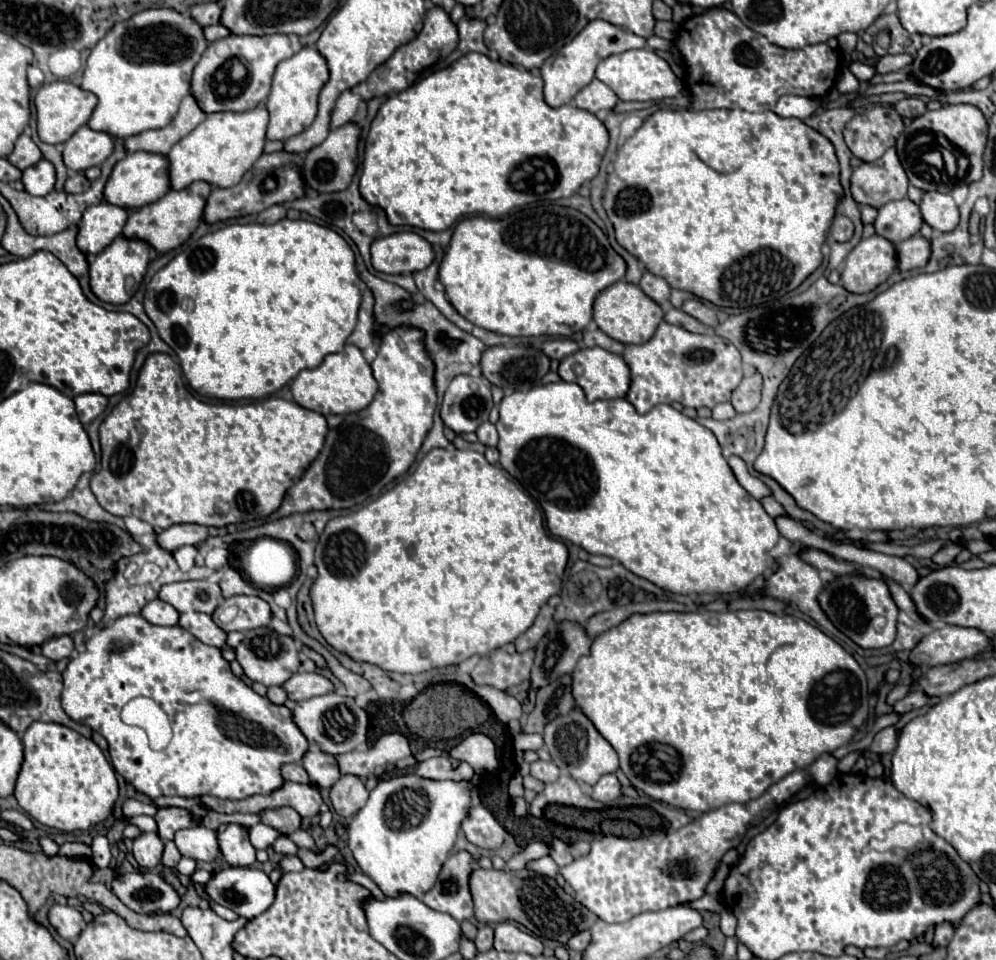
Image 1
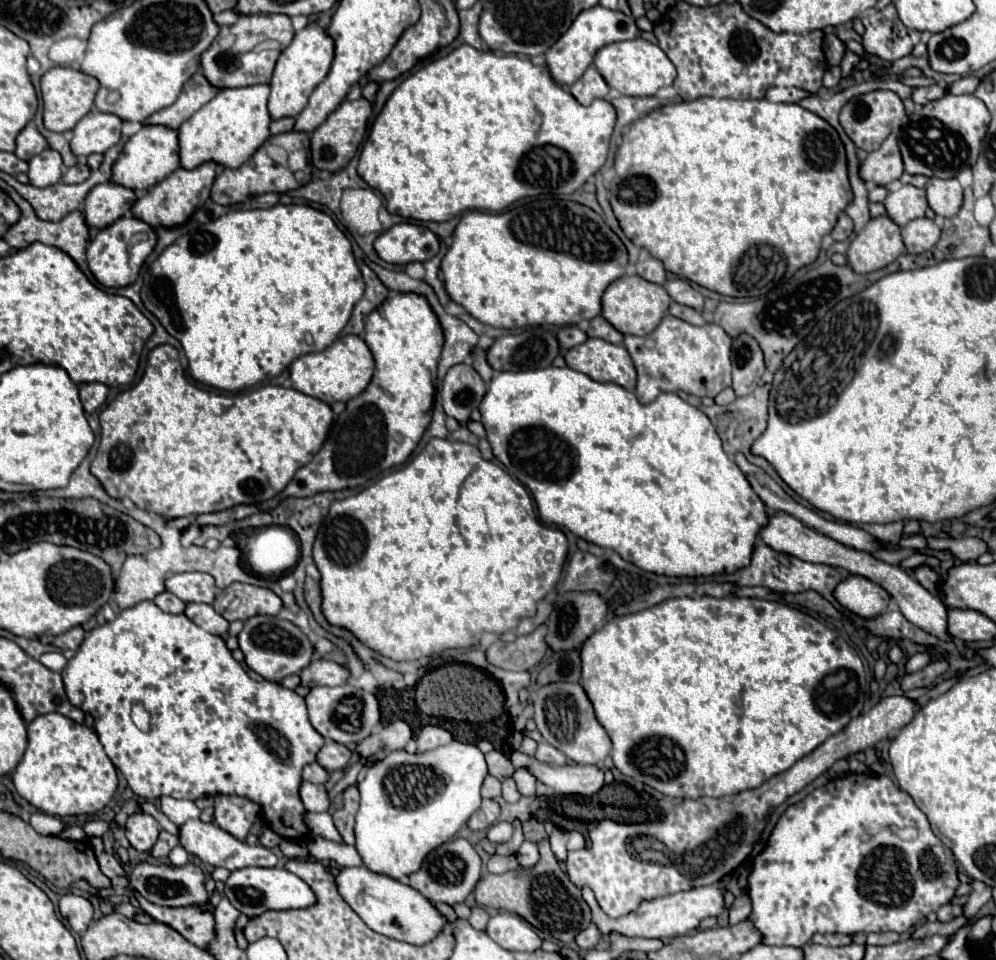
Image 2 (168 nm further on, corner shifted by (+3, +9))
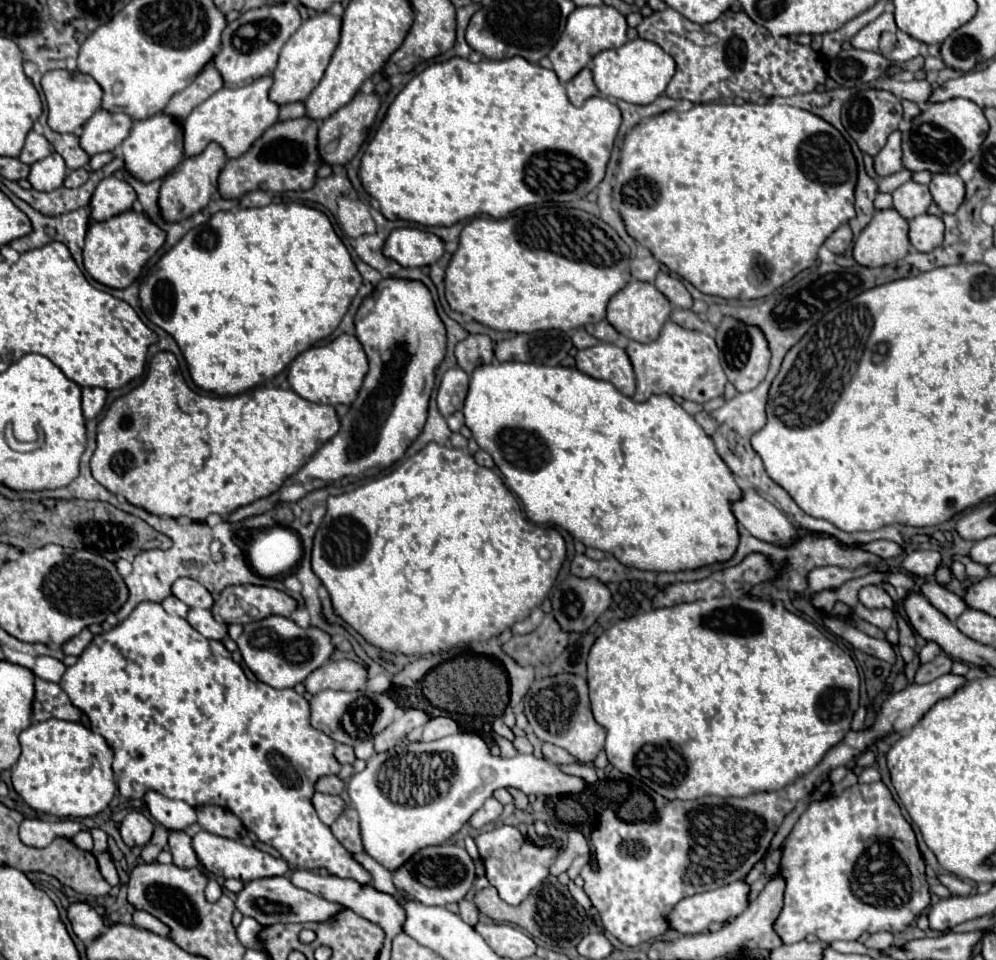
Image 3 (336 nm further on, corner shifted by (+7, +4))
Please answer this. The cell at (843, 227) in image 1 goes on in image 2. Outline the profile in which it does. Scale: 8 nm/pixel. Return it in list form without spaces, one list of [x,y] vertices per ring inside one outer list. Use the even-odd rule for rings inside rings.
[[[841,212],[837,224],[835,224],[833,232],[831,232],[831,238],[833,240],[847,240],[851,236],[851,232],[853,232],[853,220],[845,212]]]

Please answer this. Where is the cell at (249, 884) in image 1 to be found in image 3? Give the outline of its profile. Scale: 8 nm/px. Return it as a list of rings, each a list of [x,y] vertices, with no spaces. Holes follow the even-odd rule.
[[[267,877],[267,879],[255,879],[255,881],[245,883],[245,889],[241,893],[237,893],[235,905],[243,915],[257,919],[261,925],[327,923],[345,909],[339,903],[331,903],[327,899],[321,899],[319,895],[313,895],[305,889],[297,889],[287,877]]]

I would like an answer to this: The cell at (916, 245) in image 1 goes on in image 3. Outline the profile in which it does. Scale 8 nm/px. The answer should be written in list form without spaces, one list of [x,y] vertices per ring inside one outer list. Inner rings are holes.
[[[917,215],[917,219],[911,219],[909,221],[909,239],[911,239],[911,245],[921,251],[921,253],[927,253],[927,251],[933,251],[935,247],[939,247],[943,243],[943,233],[945,233],[945,225],[941,221],[941,217],[935,217],[935,215]]]

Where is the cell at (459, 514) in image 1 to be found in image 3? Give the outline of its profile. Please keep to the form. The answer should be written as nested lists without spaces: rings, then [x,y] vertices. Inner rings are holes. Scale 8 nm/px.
[[[429,443],[413,457],[405,459],[389,472],[371,479],[355,491],[341,493],[337,497],[327,499],[327,515],[323,517],[313,545],[313,573],[327,587],[335,613],[343,617],[355,631],[359,631],[369,643],[385,651],[399,651],[403,655],[429,655],[441,653],[451,647],[471,643],[471,641],[487,641],[501,631],[513,627],[513,623],[525,619],[531,609],[539,607],[547,597],[549,589],[555,583],[555,577],[565,561],[565,541],[555,527],[539,527],[531,523],[515,499],[515,495],[505,487],[500,475],[493,469],[481,467],[475,463],[473,455],[463,449],[441,447],[437,443]]]

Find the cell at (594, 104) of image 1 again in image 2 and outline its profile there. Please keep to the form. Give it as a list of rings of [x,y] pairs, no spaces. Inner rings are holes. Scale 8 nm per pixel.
[[[589,66],[587,72],[569,90],[575,96],[575,100],[583,106],[591,104],[595,98],[607,98],[607,94],[609,94],[609,86],[607,86],[605,78],[593,66]]]

